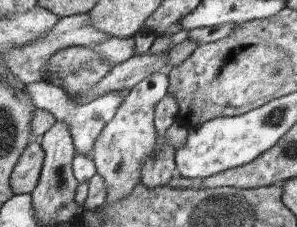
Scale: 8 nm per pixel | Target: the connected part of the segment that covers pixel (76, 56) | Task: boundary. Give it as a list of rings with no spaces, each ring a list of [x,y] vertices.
[[[80,46],[56,50],[46,62],[46,82],[62,88],[66,96],[84,94],[114,67],[101,53]]]

